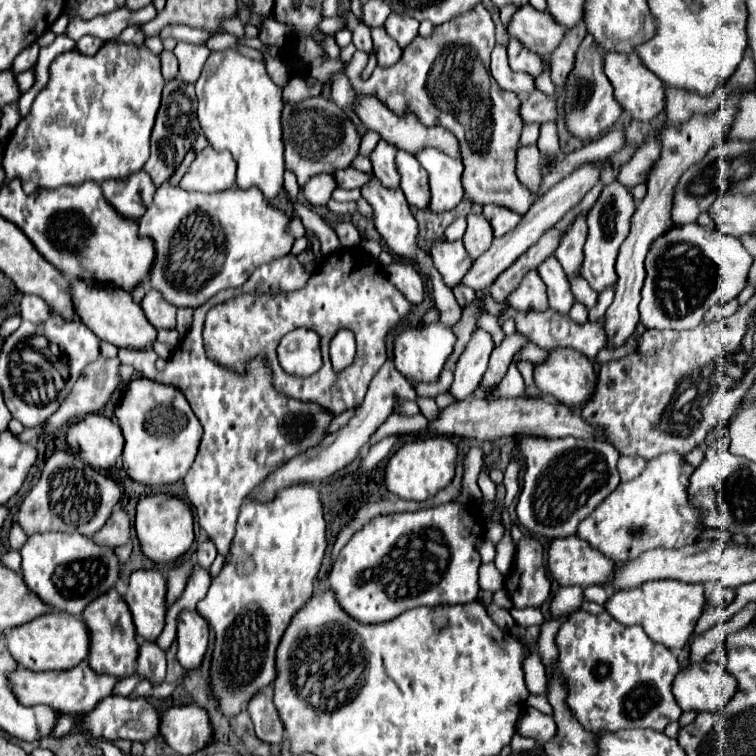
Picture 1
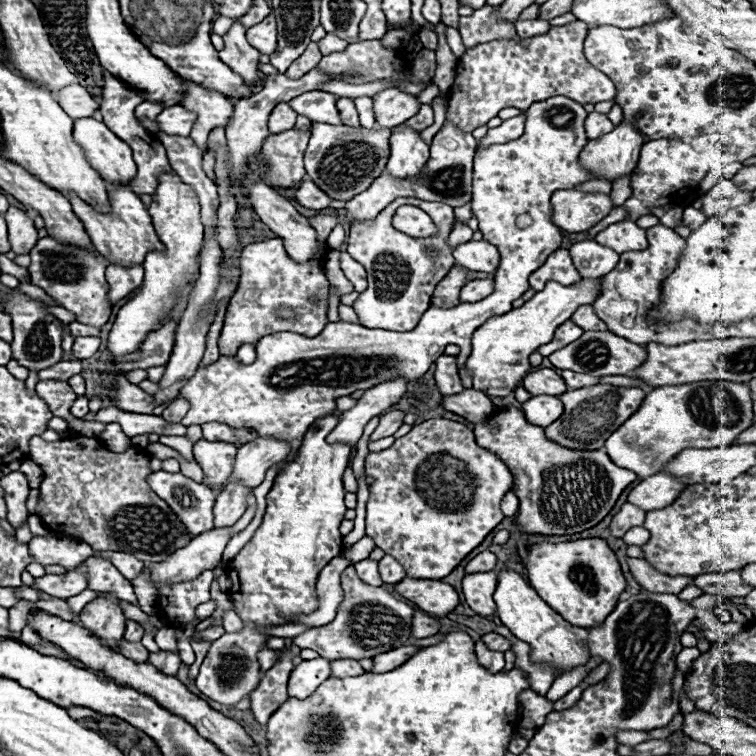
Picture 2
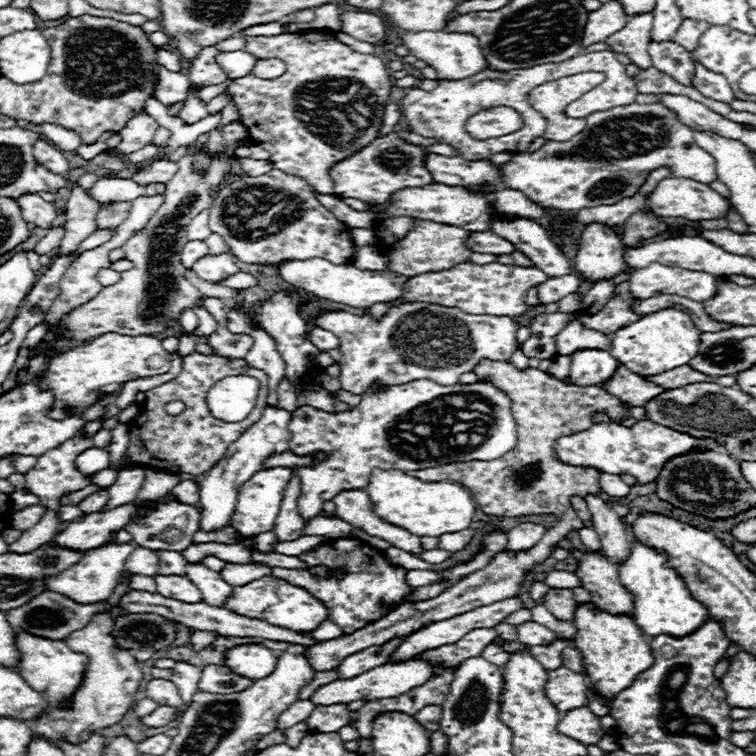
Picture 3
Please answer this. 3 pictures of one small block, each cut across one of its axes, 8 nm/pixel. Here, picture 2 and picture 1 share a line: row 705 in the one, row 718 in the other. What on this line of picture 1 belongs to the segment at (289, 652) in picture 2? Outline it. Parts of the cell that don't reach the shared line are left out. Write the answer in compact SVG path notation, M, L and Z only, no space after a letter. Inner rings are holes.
M264 688L256 698L252 698L252 702L248 704L248 712L254 722L256 736L268 744L280 744L284 738L284 722L272 702L272 696L274 688Z

